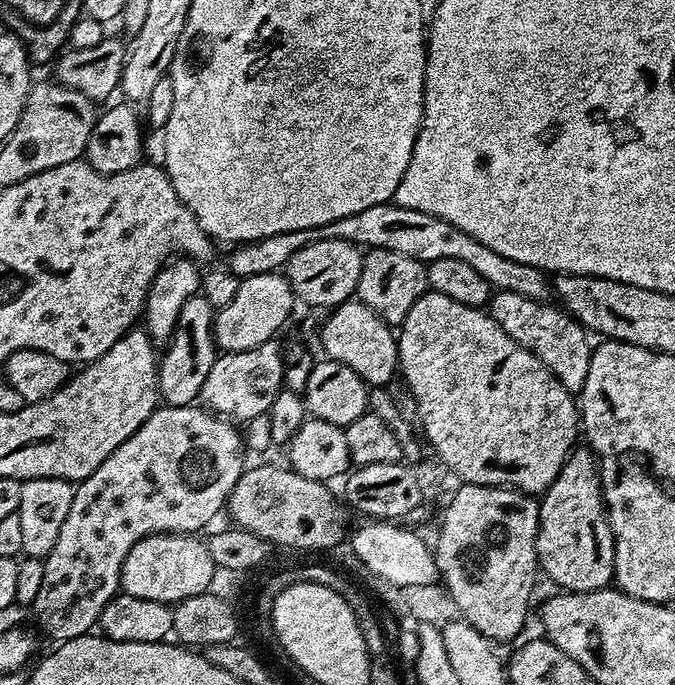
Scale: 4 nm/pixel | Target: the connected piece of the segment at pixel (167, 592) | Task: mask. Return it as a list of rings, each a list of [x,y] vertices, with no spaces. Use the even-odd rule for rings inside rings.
[[[155,534],[146,536],[126,554],[120,571],[120,587],[125,593],[142,599],[157,600],[172,606],[177,602],[207,593],[213,586],[212,579],[218,575],[216,563],[210,558],[210,550],[203,539],[192,534]]]

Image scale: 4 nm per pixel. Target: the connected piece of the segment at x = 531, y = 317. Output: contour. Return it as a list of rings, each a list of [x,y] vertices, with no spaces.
[[[497,291],[490,301],[490,315],[506,335],[539,358],[567,392],[579,394],[584,391],[593,345],[588,344],[589,333],[579,322],[559,307],[551,308],[550,305],[522,294]]]

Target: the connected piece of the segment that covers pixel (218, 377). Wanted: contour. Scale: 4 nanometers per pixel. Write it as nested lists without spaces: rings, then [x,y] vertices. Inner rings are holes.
[[[271,340],[252,350],[217,355],[203,383],[199,401],[217,415],[236,422],[247,422],[265,415],[283,387],[283,357],[276,343]]]

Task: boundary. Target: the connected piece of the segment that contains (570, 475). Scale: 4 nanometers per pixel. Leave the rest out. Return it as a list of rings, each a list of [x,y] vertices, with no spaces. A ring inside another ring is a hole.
[[[580,447],[564,461],[558,478],[554,478],[539,501],[536,559],[543,575],[545,572],[557,584],[557,589],[565,592],[597,592],[599,588],[607,588],[613,583],[616,539],[608,523],[597,457],[591,448]]]

